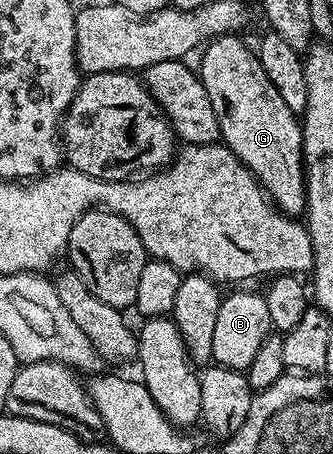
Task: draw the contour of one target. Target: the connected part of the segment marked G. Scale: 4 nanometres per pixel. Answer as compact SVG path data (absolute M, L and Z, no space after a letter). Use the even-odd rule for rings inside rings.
M235 33L218 35L202 48L203 60L197 66L199 80L205 85L205 93L209 93L209 102L213 104L213 113L219 122L219 134L225 146L250 169L278 210L292 217L302 216L307 202L307 185L300 120L296 112L285 105L285 100L281 93L277 93L273 81L269 81L265 69L261 69L258 54L252 48L250 51L239 38Z

